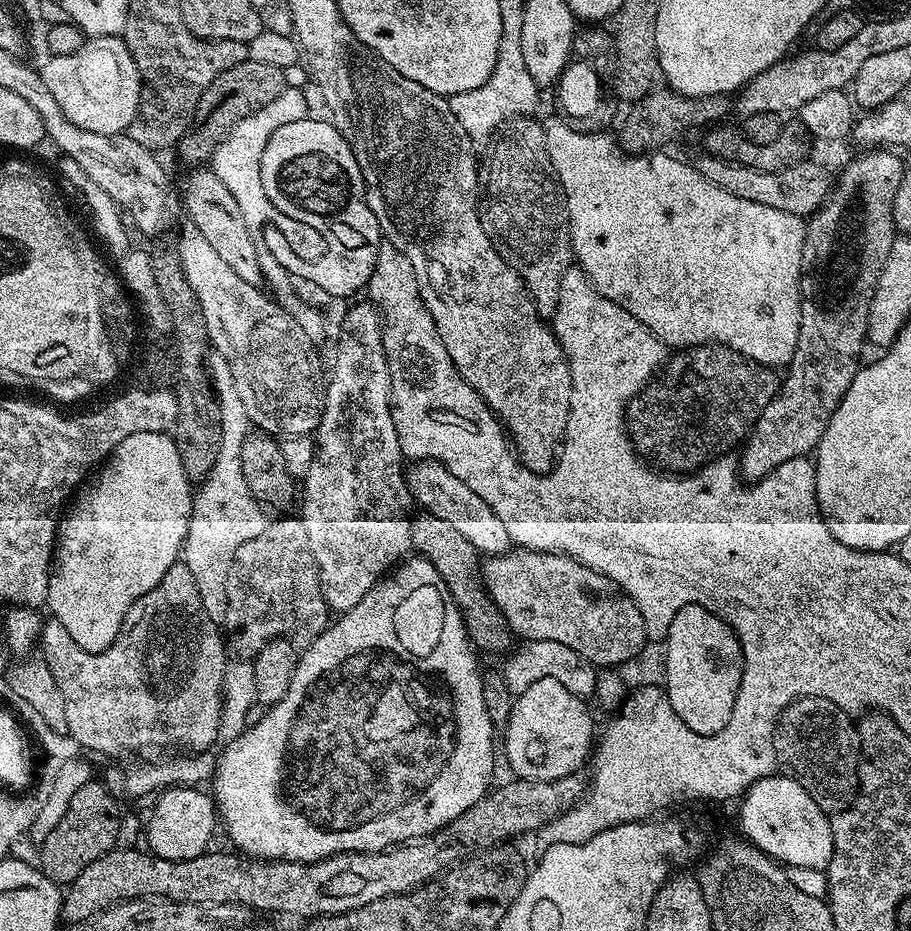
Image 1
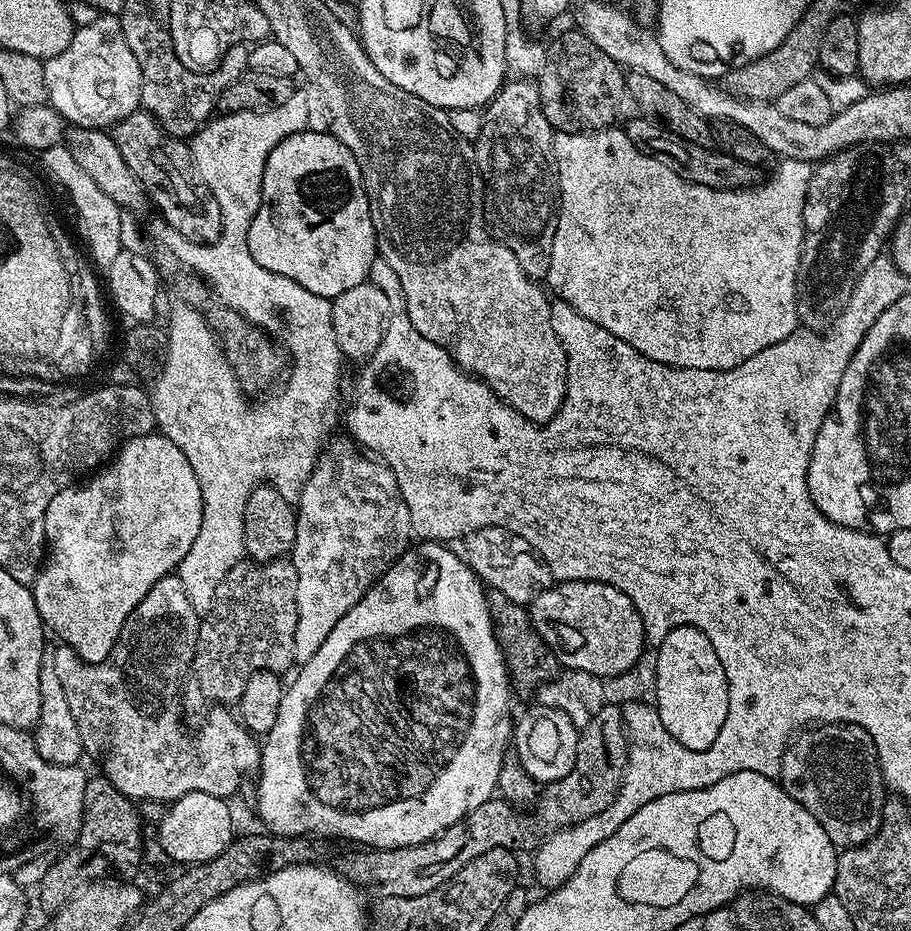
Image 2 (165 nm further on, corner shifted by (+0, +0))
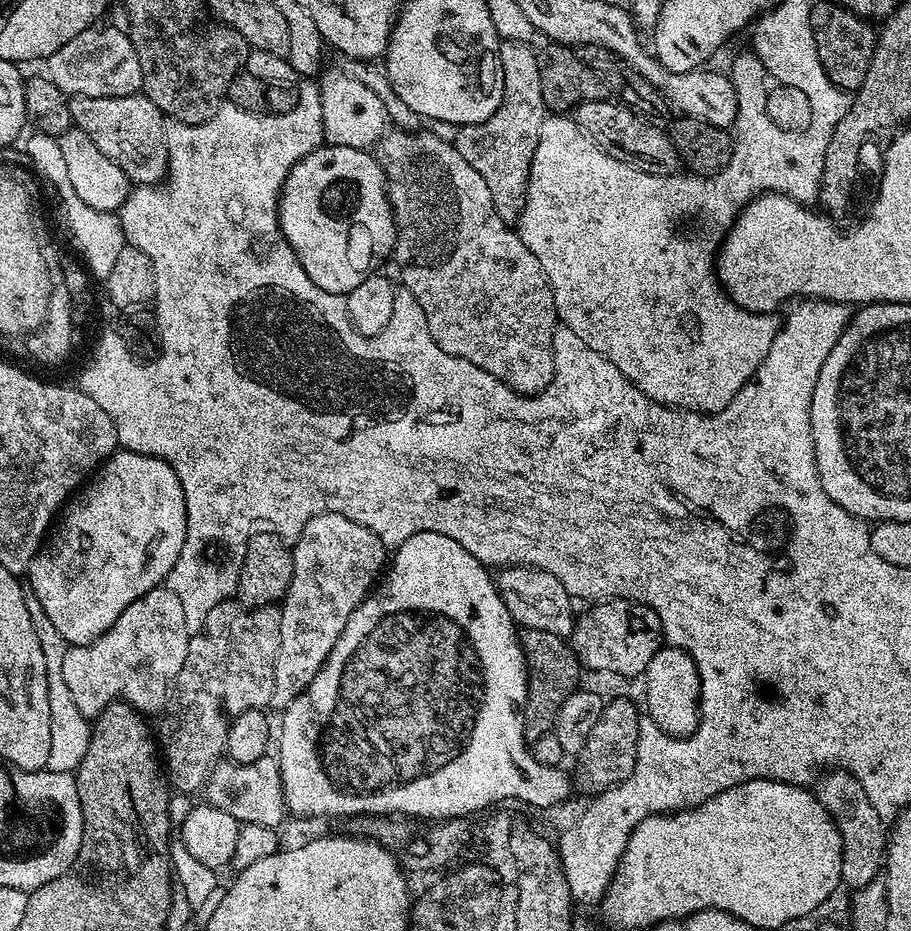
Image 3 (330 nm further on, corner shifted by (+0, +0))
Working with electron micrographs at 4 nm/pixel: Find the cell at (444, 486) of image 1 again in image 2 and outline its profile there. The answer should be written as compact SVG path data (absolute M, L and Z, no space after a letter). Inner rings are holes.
M479 528L463 537L463 555L468 567L480 577L491 591L506 594L515 604L531 605L540 592L552 587L554 577L548 565L536 555L536 551L521 536L515 536L504 528Z

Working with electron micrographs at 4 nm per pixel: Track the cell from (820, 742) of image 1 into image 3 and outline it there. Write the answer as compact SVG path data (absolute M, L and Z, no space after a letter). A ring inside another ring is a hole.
M832 770L819 777L814 794L830 814L842 838L842 870L840 878L848 890L864 888L881 875L886 851L886 822L874 810L858 777L843 770Z

